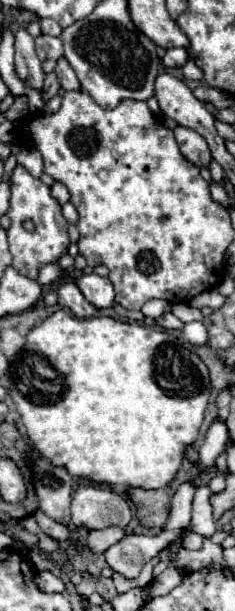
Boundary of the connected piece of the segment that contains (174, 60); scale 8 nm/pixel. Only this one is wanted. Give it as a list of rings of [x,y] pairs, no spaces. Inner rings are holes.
[[[168,48],[162,58],[162,64],[168,68],[180,68],[186,60],[188,60],[188,52],[184,48]]]

